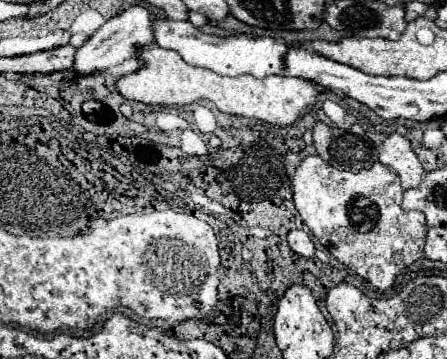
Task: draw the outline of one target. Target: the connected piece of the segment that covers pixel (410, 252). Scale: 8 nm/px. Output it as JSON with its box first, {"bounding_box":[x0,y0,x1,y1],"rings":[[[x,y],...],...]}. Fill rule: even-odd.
{"bounding_box":[293,156,425,290],"rings":[[[307,156],[293,174],[293,202],[311,234],[373,288],[387,290],[397,274],[423,256],[425,216],[401,208],[403,188],[389,166],[375,162],[359,174],[339,172],[319,156]]]}

